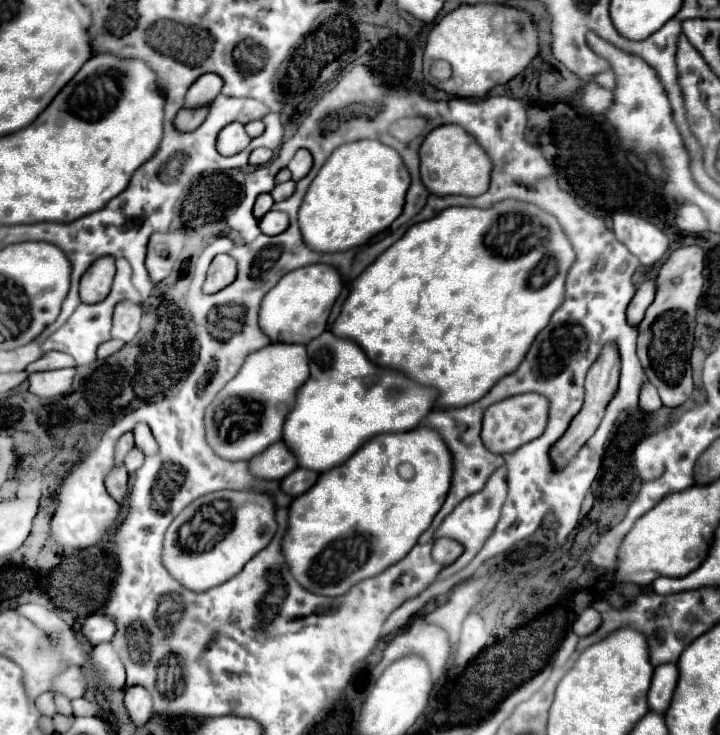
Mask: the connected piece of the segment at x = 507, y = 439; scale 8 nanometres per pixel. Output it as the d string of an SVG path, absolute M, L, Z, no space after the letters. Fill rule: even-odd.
M517 394L511 398L505 398L485 410L483 418L483 430L481 438L485 446L497 454L507 454L517 450L519 446L535 440L537 436L543 434L549 418L549 400L543 394Z

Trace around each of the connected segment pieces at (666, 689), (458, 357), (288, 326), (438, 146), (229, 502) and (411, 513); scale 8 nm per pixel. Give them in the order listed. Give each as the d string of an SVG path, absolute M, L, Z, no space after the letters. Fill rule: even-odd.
M661 664L655 668L651 688L649 688L649 708L657 712L665 712L669 708L673 690L677 686L679 670L677 664Z
M503 200L493 204L491 208L463 208L463 206L455 206L455 208L445 208L443 212L439 212L435 218L413 224L403 238L399 238L391 248L387 248L355 282L351 288L351 294L347 296L343 310L339 314L339 318L333 324L333 334L341 336L341 338L351 338L355 340L365 354L369 356L369 360L373 360L379 366L389 366L389 368L397 368L405 374L409 374L413 380L421 382L421 384L433 384L439 388L439 400L435 408L443 408L443 406L467 406L473 404L475 400L483 398L485 392L489 392L497 380L501 380L503 376L515 372L519 368L519 364L523 362L529 346L533 344L535 336L549 324L551 314L563 304L565 298L565 278L567 272L571 268L571 264L575 262L575 250L569 242L569 238L565 236L561 224L557 222L555 216L547 214L545 210L541 210L539 206L531 204L531 202L519 202L519 200Z
M309 264L285 274L261 304L261 328L271 340L307 344L327 328L327 318L343 290L343 278L335 266Z
M443 124L437 130L431 130L425 136L419 154L421 154L421 180L425 182L425 186L429 186L431 194L479 196L489 188L493 170L491 158L477 144L477 140L457 124Z
M219 490L219 492L213 492L213 494L197 498L193 504L189 504L175 518L175 522L167 530L165 548L163 548L163 562L165 562L167 570L185 588L189 588L193 592L203 592L203 590L209 590L209 588L213 588L213 586L217 586L221 582L227 582L229 578L233 578L235 574L239 574L243 570L243 566L273 540L273 536L277 532L277 520L275 520L275 506L273 504L275 504L275 500L273 500L271 494L257 492L257 490ZM207 504L211 504L211 506L207 506ZM199 510L207 512L207 516L203 516L207 524L203 524L201 530L195 532L195 542L193 544L187 542L187 548L185 548L185 546L179 544L179 528L185 522L189 522L195 516L195 512L199 514ZM229 510L231 510L231 514L221 514L221 512L229 512ZM229 518L233 518L229 522L229 528L227 528L227 524L217 526L219 528L217 532L223 534L223 536L213 536L215 542L205 544L203 550L195 552L199 542L207 542L203 538L207 538L207 532L215 530L213 528L215 522L219 522L219 520L223 522L223 520L229 520Z
M415 428L409 432L397 432L397 434L377 434L373 436L365 446L361 446L345 464L331 468L327 472L321 474L321 478L317 480L317 486L313 486L313 490L307 490L303 496L297 496L293 500L293 506L289 510L289 530L287 536L283 540L283 550L285 550L285 560L289 562L289 568L293 570L293 576L297 578L297 582L301 582L303 586L307 586L307 590L321 594L321 596L341 596L345 594L353 584L377 576L381 574L385 568L393 566L395 562L399 562L403 556L409 554L409 550L417 544L419 536L431 526L431 520L435 518L435 514L441 510L449 488L451 488L451 476L453 476L453 454L449 450L449 446L445 444L445 440L439 436L437 430L433 428Z

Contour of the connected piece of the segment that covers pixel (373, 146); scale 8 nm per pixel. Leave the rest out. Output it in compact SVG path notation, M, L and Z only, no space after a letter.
M355 140L339 146L311 182L299 210L305 244L317 252L343 252L367 244L403 212L411 176L401 154L379 140Z

